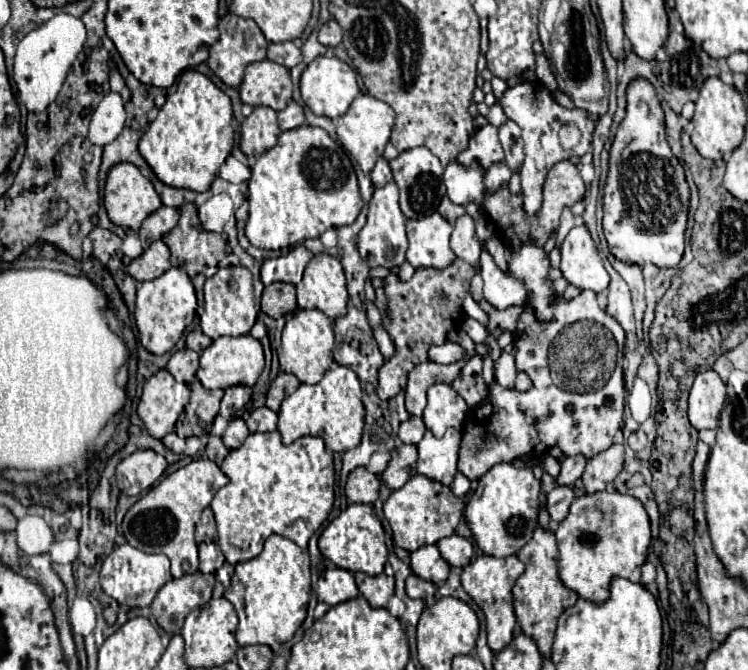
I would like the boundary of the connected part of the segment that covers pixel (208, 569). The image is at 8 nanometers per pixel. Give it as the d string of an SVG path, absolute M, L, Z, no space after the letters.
M214 541L200 543L198 553L200 553L200 571L202 573L216 573L224 565L224 555Z

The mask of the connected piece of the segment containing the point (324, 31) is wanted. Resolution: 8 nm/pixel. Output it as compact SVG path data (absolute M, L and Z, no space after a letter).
M336 19L326 21L320 31L318 31L318 41L326 47L336 47L342 41L342 27L338 25Z

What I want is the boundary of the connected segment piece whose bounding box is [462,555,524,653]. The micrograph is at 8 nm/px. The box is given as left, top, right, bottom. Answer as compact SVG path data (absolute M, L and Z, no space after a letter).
M478 555L466 567L462 567L462 587L486 615L488 645L494 653L502 651L512 639L512 631L516 627L514 605L512 605L512 585L514 585L514 579L522 575L522 571L524 571L524 563L516 555L510 555L504 559L498 559L492 555Z

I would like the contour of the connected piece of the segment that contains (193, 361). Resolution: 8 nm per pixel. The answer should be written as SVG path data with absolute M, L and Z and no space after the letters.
M188 347L178 349L170 357L166 369L172 373L172 377L176 381L190 383L192 377L194 377L194 373L196 373L196 369L198 369L198 353L196 351L190 351Z

